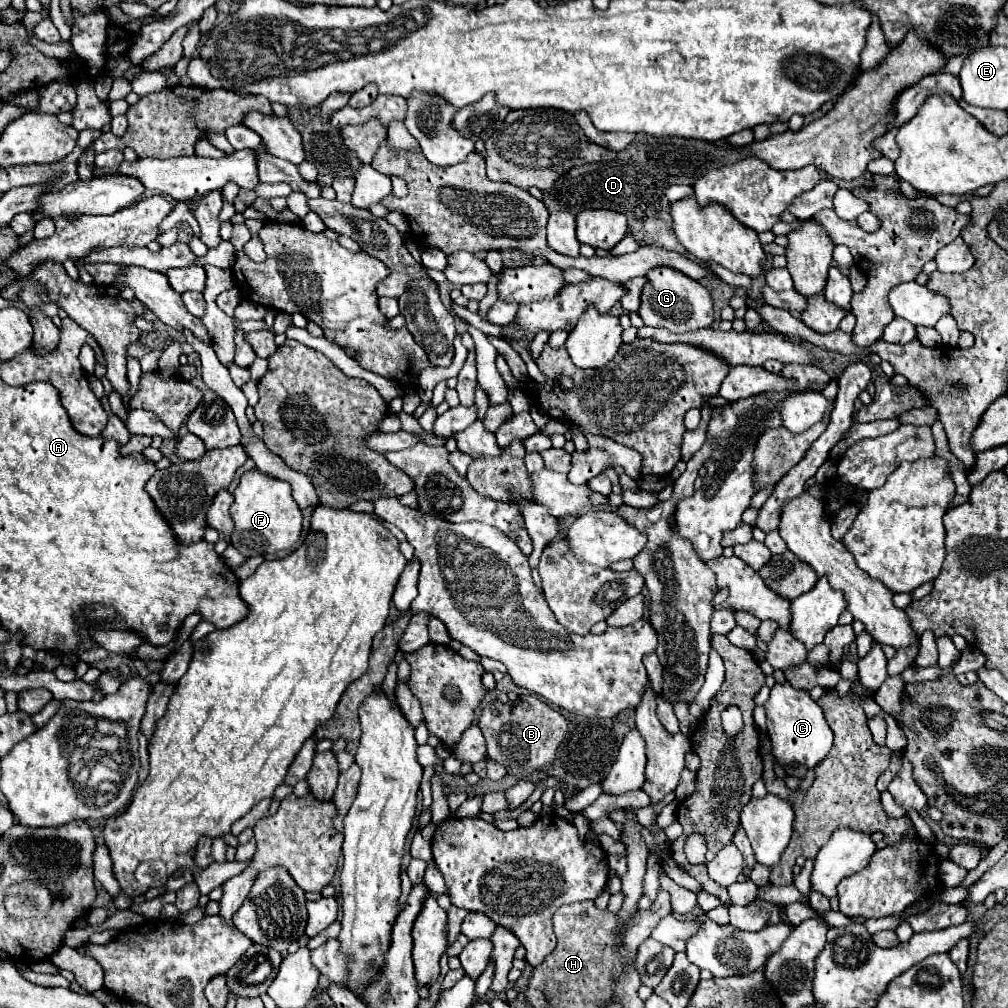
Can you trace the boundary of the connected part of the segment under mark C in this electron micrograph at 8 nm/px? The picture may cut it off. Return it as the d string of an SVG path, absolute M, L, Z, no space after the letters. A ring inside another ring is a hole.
M789 681L773 685L769 701L763 705L767 713L767 733L773 745L773 755L781 765L799 763L815 767L833 745L833 731L829 729L821 707L811 699L809 691L795 689Z

